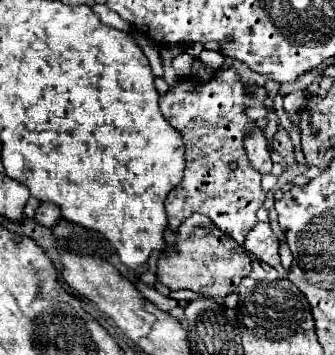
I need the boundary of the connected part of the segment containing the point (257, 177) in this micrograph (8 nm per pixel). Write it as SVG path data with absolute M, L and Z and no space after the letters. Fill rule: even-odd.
M219 69L219 75L209 83L181 79L175 89L169 89L169 93L159 99L163 117L181 133L185 145L185 175L165 199L169 227L173 231L193 213L207 215L237 243L243 243L247 231L255 227L255 213L263 205L265 193L261 189L261 173L251 167L243 151L243 135L247 135L247 127L255 123L243 111L245 99L245 87L235 69ZM231 161L237 161L239 167L231 169Z

